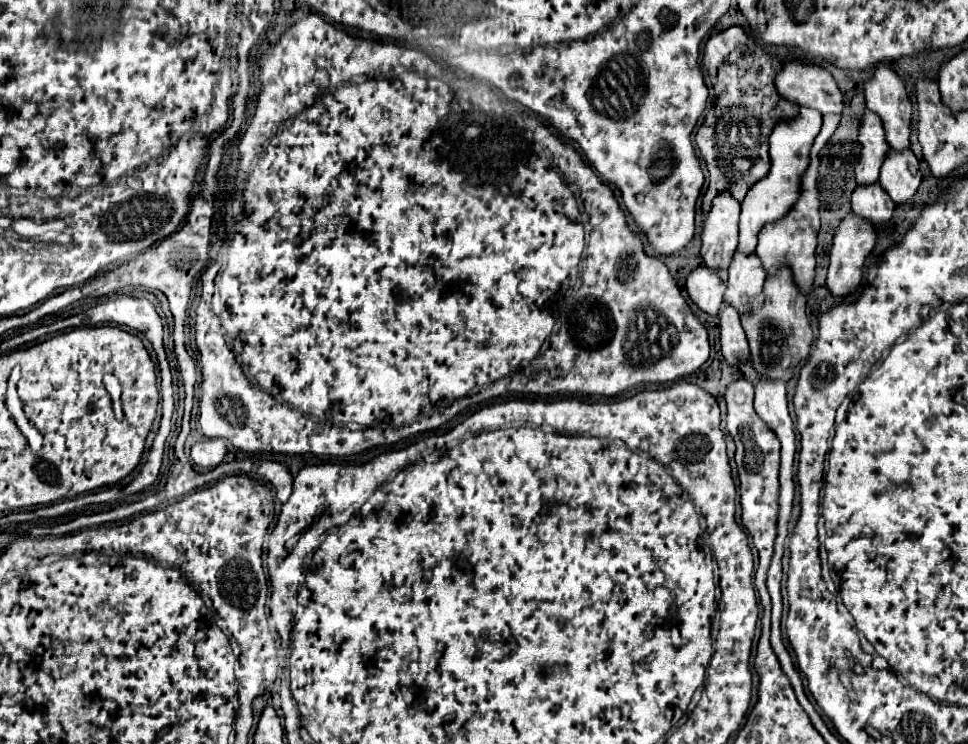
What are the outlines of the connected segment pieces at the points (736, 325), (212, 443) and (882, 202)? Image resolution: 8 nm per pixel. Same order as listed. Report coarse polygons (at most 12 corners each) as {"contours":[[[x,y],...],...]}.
{"contours":[[[732,305],[720,311],[720,343],[732,365],[750,355],[740,315]],[[222,439],[194,443],[190,457],[198,467],[212,469],[224,461]],[[880,183],[858,185],[852,211],[872,219],[888,223],[894,201]]]}

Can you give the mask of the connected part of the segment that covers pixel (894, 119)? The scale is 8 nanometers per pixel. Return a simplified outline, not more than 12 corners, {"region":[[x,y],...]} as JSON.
{"region":[[878,65],[864,83],[892,149],[910,147],[912,103],[900,77]]}

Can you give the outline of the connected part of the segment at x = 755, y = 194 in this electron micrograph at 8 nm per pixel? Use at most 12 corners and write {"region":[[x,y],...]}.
{"region":[[800,107],[770,135],[770,171],[746,193],[740,249],[800,197],[810,147],[822,127]]}

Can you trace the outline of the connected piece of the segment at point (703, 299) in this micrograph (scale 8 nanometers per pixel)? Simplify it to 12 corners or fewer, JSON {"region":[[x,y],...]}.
{"region":[[694,269],[686,279],[690,299],[708,315],[724,307],[728,271]]}

